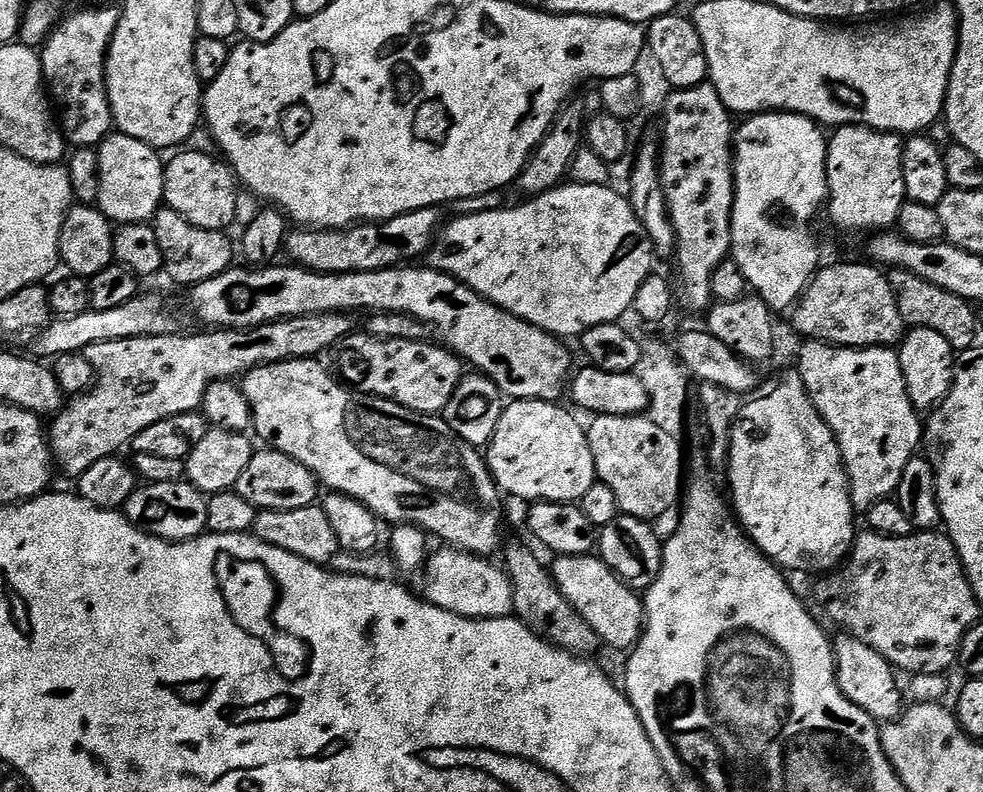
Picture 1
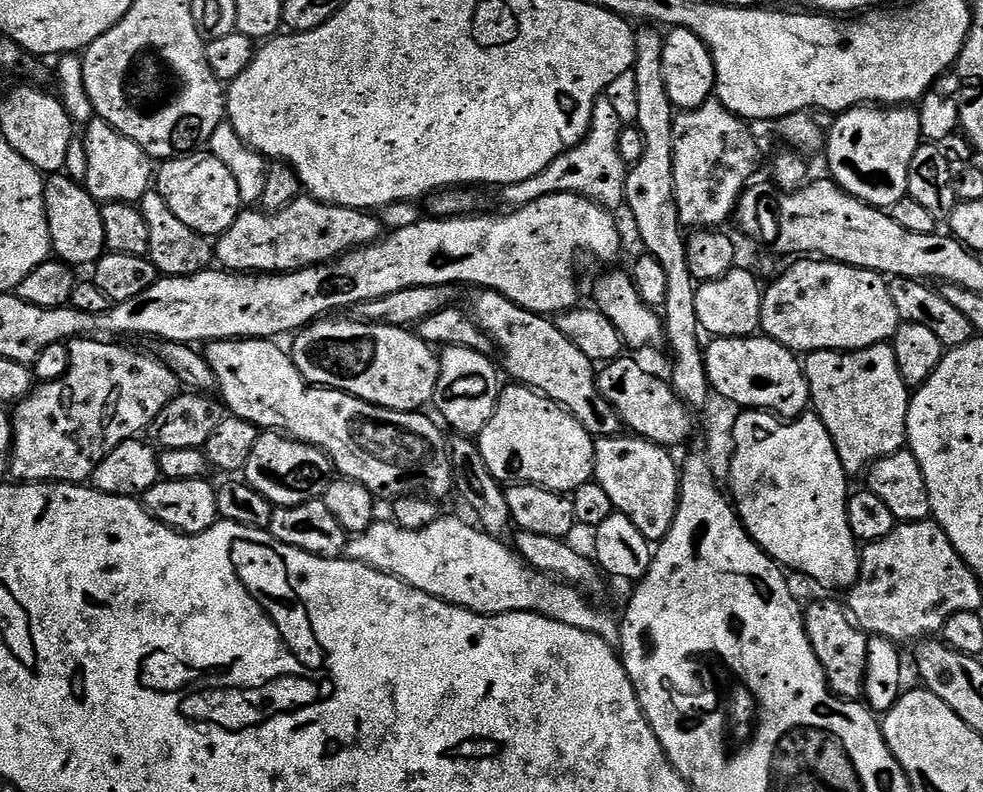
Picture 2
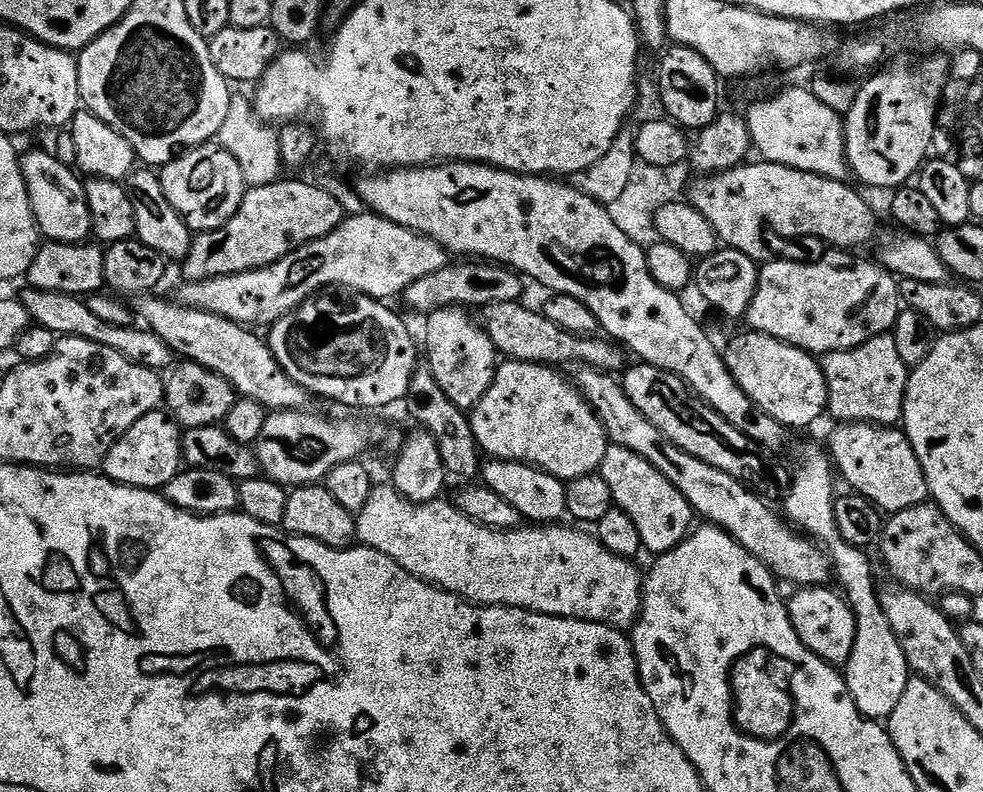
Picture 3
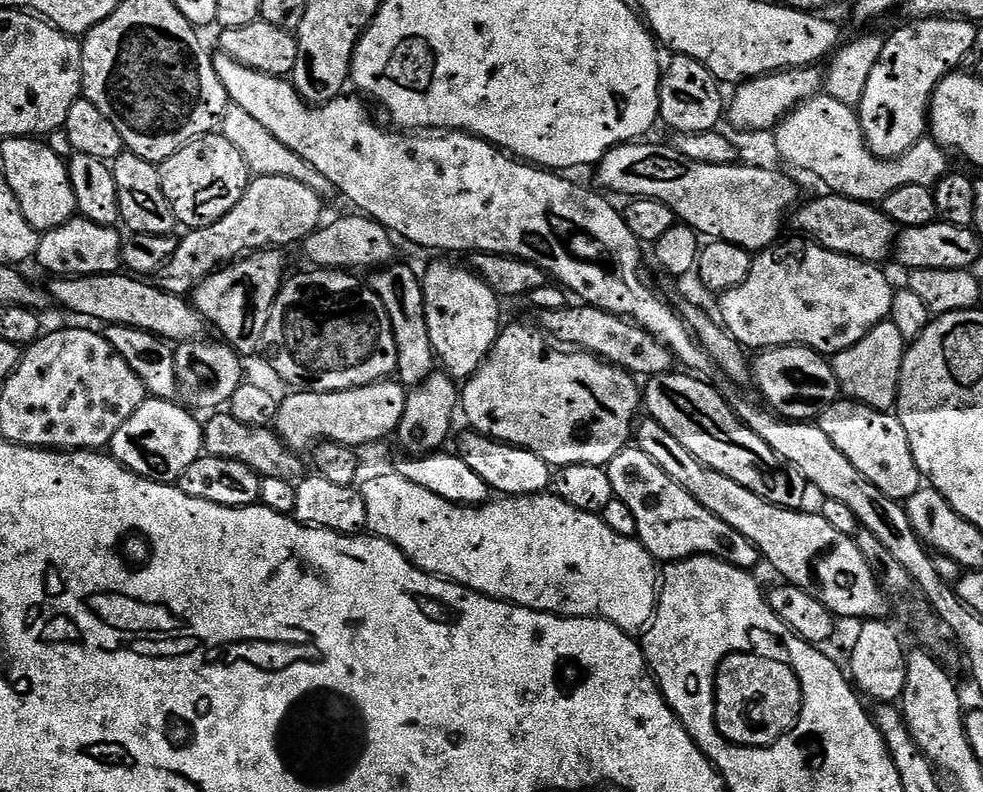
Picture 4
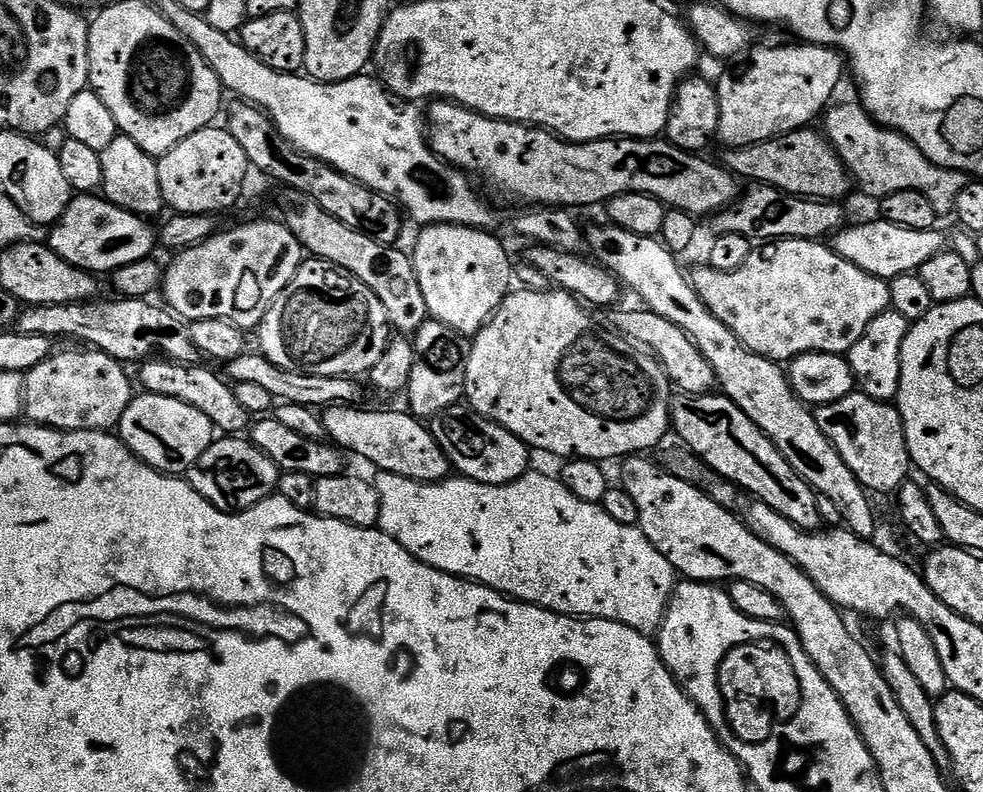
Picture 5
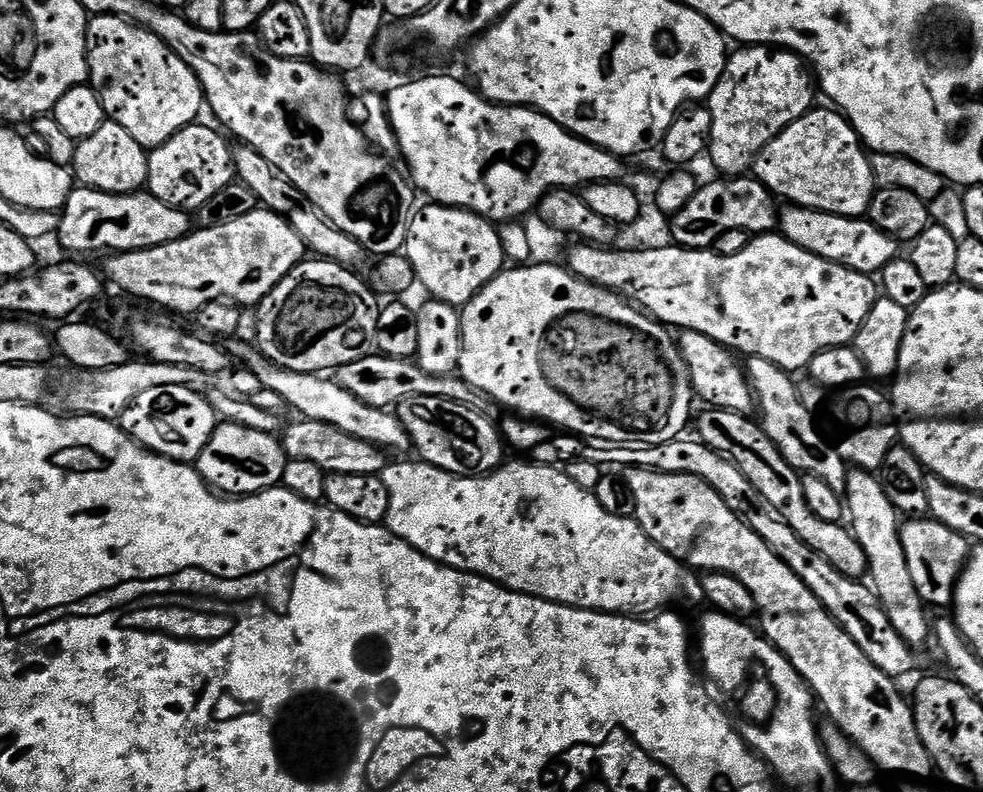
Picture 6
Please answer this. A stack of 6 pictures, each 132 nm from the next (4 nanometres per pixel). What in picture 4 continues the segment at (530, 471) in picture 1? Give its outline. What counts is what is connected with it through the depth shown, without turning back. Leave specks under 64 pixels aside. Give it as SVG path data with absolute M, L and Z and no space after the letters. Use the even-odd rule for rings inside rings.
M512 324L509 328L507 325L501 331L500 336L490 350L490 354L482 362L480 369L473 376L468 377L460 392L459 407L462 409L462 416L468 419L467 427L471 431L481 432L484 436L491 438L491 440L501 440L503 444L513 444L516 448L530 450L534 454L538 454L538 458L542 458L553 469L561 468L562 466L574 466L575 464L589 464L590 466L602 468L608 465L623 448L629 447L630 441L634 436L634 425L641 415L639 412L642 412L642 388L638 383L637 377L633 376L631 372L624 371L623 368L609 364L590 352L565 350L561 345L555 343L547 332L539 327L533 326L531 328L528 324Z

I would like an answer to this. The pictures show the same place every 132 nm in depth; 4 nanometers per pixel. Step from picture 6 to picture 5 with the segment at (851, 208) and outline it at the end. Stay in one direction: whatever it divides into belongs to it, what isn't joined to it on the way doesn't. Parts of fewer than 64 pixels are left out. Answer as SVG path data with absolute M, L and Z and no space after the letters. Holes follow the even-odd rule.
M811 127L799 128L763 144L748 145L725 151L723 167L741 181L752 180L753 185L768 184L791 196L807 196L809 200L843 201L848 192L850 175L834 147Z

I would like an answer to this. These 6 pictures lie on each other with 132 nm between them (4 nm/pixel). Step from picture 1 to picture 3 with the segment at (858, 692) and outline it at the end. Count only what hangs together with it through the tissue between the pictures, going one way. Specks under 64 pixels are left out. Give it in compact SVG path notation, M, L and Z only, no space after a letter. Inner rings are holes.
M800 586L793 592L796 593L792 597L789 595L786 600L788 617L800 641L826 663L847 665L850 650L854 650L856 633L856 619L847 600L832 586Z

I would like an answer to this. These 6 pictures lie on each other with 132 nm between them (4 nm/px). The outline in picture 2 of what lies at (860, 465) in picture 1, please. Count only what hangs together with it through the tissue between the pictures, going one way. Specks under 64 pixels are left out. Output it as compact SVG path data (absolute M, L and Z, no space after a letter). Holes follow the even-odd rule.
M891 343L875 344L869 348L863 348L861 352L810 352L803 357L804 376L808 380L808 389L812 395L810 404L814 409L815 415L826 426L826 430L830 434L830 438L834 442L834 446L838 450L838 458L842 462L842 466L848 471L849 477L856 478L856 475L867 473L876 461L886 458L890 454L901 451L905 447L908 439L908 431L906 430L906 418L908 417L908 402L910 399L910 389L908 383L902 378L902 374L898 370L898 362L894 358L894 350Z

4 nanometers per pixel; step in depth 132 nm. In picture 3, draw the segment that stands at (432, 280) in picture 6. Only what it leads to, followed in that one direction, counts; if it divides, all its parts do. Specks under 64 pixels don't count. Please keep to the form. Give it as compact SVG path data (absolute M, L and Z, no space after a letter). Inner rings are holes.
M443 308L437 312L427 313L425 320L428 321L424 324L424 344L422 340L423 351L424 348L428 351L426 367L434 374L438 386L442 386L442 394L446 394L446 398L450 398L450 402L454 402L454 406L465 410L471 410L482 398L482 394L486 394L486 390L490 390L498 367L498 353L494 342L490 342L483 327L473 317L472 321L468 316L471 315L467 311L458 308Z

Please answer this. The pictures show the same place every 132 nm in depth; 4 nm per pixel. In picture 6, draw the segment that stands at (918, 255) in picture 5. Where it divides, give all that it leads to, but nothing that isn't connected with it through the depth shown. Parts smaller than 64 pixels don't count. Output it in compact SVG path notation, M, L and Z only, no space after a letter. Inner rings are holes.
M801 204L785 207L778 216L779 231L802 250L826 258L835 264L846 266L855 272L879 274L892 260L897 259L898 241L890 234L878 230L871 220L858 216L839 216L804 208Z

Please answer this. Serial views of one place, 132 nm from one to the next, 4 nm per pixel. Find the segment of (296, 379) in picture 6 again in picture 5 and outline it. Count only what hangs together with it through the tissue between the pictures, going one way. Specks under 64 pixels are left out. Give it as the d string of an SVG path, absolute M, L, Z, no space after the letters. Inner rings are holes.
M333 406L323 409L322 419L327 439L345 453L353 452L380 472L398 474L414 482L433 484L449 479L452 464L446 458L442 446L432 436L432 429L423 419L404 412L371 412L361 406Z

